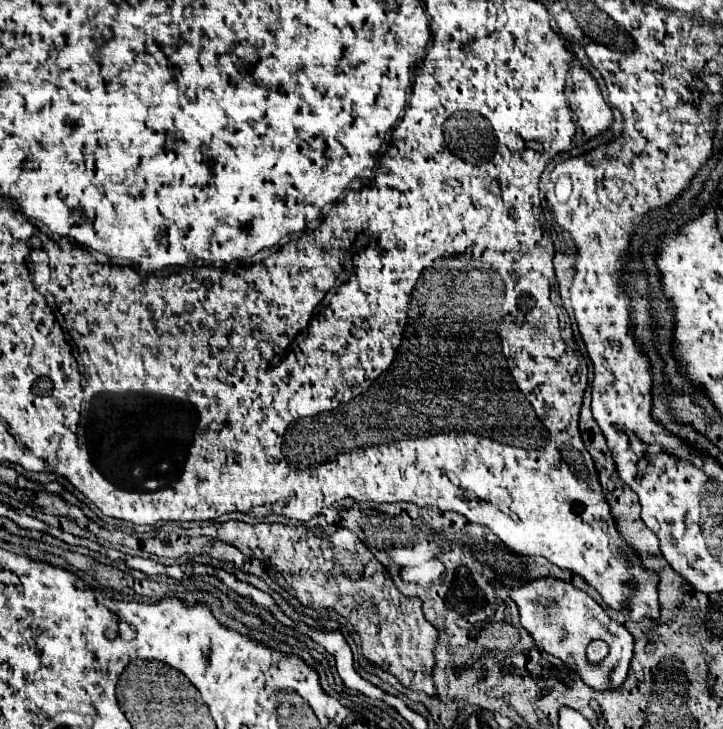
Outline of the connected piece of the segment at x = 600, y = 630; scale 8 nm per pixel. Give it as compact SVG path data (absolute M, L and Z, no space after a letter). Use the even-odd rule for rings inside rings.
M538 578L530 580L530 584L522 584L518 588L510 588L510 598L516 602L520 610L522 628L536 640L536 644L560 658L572 672L580 674L582 680L598 690L618 688L626 678L626 668L630 668L634 638L632 634L610 620L606 611L586 592L572 586L570 582L556 578ZM592 640L604 640L610 646L610 652L602 664L592 666L586 660L586 646Z

